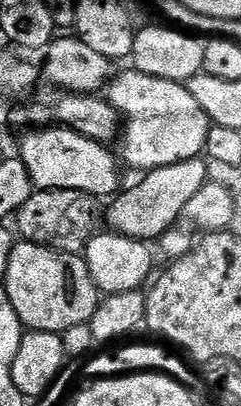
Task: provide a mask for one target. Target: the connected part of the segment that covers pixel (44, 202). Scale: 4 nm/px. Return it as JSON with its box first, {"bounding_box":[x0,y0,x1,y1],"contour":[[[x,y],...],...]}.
{"bounding_box":[16,190,99,253],"contour":[[[36,190],[16,213],[17,235],[27,244],[39,244],[45,248],[54,248],[58,252],[85,253],[86,244],[96,232],[94,211],[97,210],[98,204],[99,201],[95,197],[80,190]]]}

